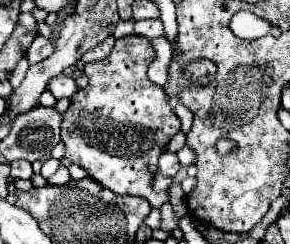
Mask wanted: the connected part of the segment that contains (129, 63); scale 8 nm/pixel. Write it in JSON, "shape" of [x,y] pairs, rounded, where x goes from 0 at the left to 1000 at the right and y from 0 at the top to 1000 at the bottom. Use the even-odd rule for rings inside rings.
{"shape":[[[441,143],[400,160],[400,184],[366,242],[297,258],[290,299],[310,324],[310,348],[255,381],[241,439],[214,471],[214,586],[228,594],[228,652],[297,693],[310,725],[338,742],[352,766],[372,766],[379,783],[414,799],[497,807],[524,848],[552,848],[559,832],[579,824],[579,783],[538,791],[524,775],[524,734],[545,693],[545,643],[566,627],[593,553],[621,537],[621,488],[579,430],[572,373],[503,316],[510,266],[524,250],[531,250],[531,193],[517,160],[483,143]]]}

